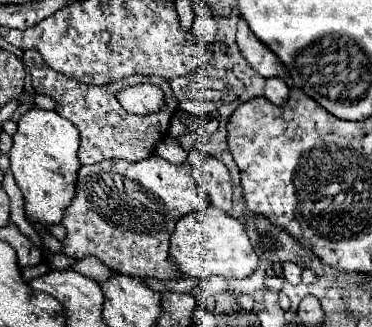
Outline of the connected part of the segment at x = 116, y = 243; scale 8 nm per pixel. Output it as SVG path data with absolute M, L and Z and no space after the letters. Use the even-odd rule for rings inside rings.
M150 155L142 161L100 161L96 165L82 165L78 171L78 187L74 203L66 209L62 225L68 229L68 237L64 241L64 253L76 259L84 259L86 255L96 255L102 263L112 267L118 273L126 273L130 277L156 277L156 279L172 279L176 275L182 277L178 267L168 261L170 249L170 233L180 217L206 209L210 205L210 197L192 177L192 165L186 161L182 165L174 165L162 157Z

